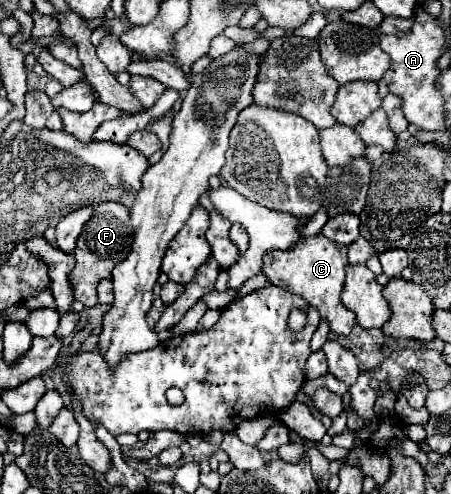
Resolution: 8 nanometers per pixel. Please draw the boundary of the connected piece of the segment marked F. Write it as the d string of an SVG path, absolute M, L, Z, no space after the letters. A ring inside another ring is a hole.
M100 203L94 207L94 215L84 225L78 241L76 241L76 267L70 273L70 287L74 299L84 303L84 307L94 307L98 303L97 286L100 279L110 279L112 269L120 263L132 247L134 229L130 223L130 211L118 203Z

